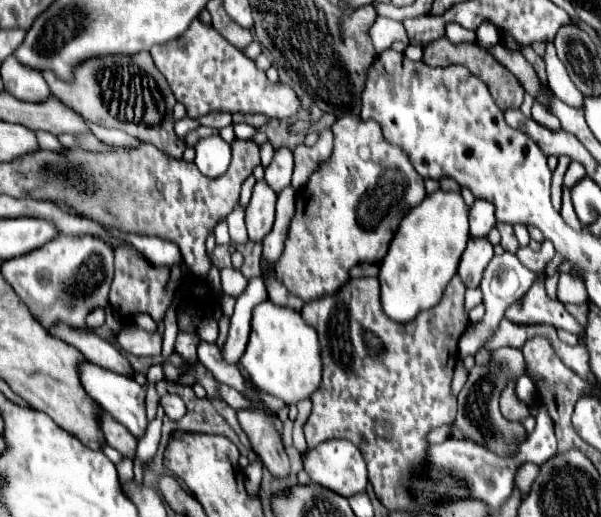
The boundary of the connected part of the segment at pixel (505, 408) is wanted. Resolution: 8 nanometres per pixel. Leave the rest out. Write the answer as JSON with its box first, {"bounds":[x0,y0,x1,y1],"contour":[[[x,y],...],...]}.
{"bounds":[500,382,530,422],"contour":[[[512,382],[504,392],[502,392],[502,398],[500,398],[500,410],[502,410],[502,416],[508,418],[510,422],[520,422],[522,418],[530,416],[526,414],[526,404],[520,402],[516,396],[514,396],[514,384]]]}

